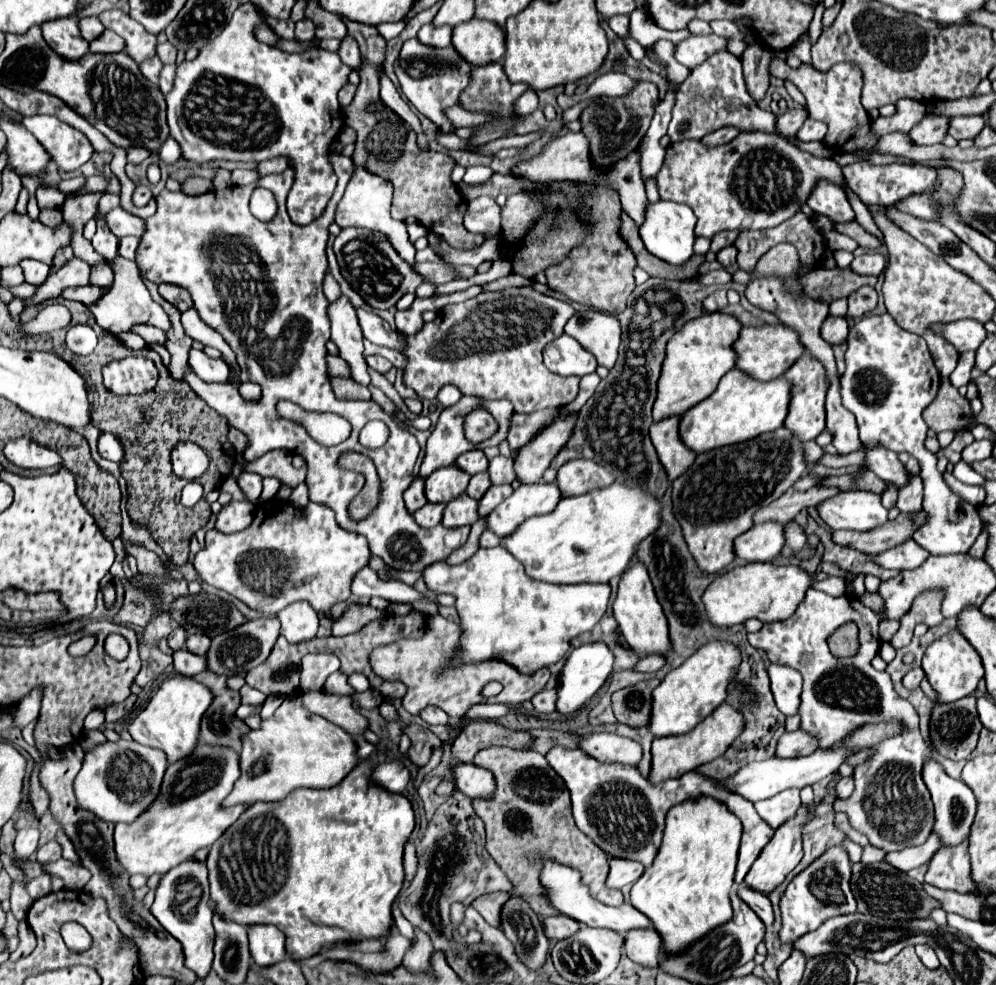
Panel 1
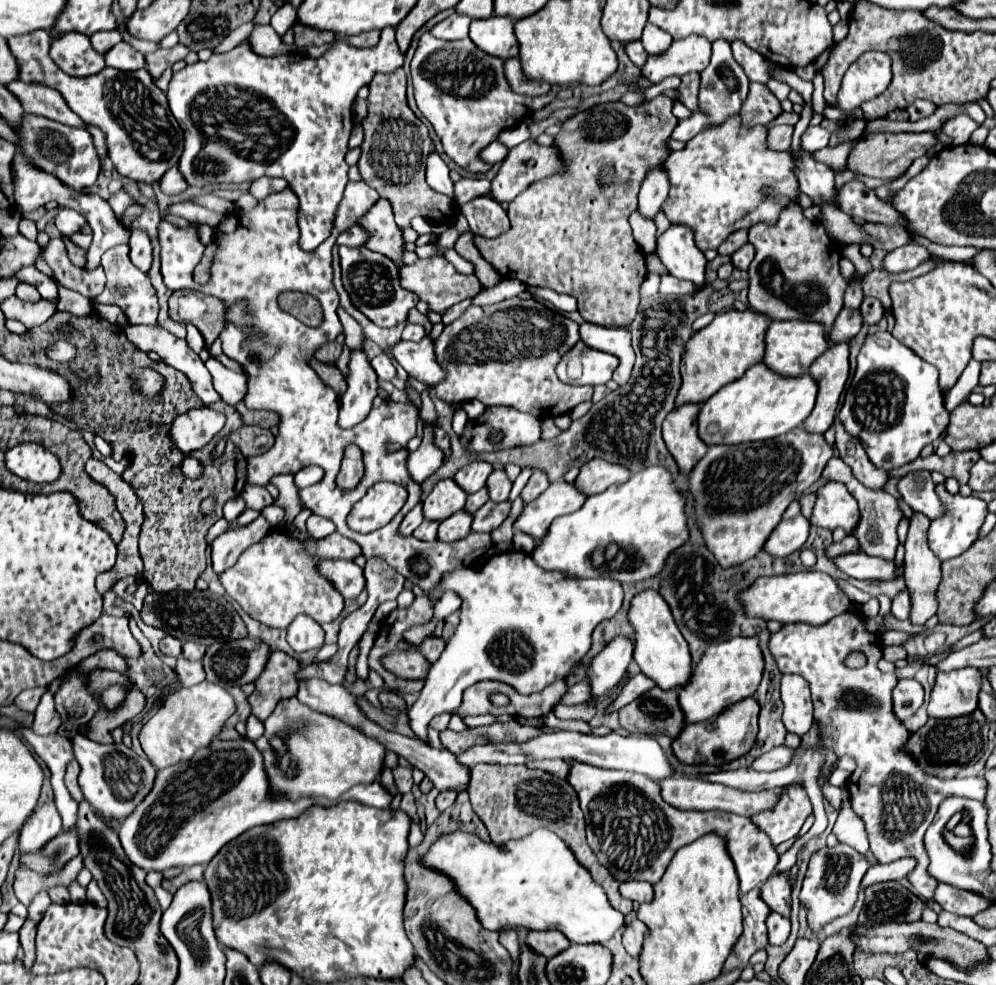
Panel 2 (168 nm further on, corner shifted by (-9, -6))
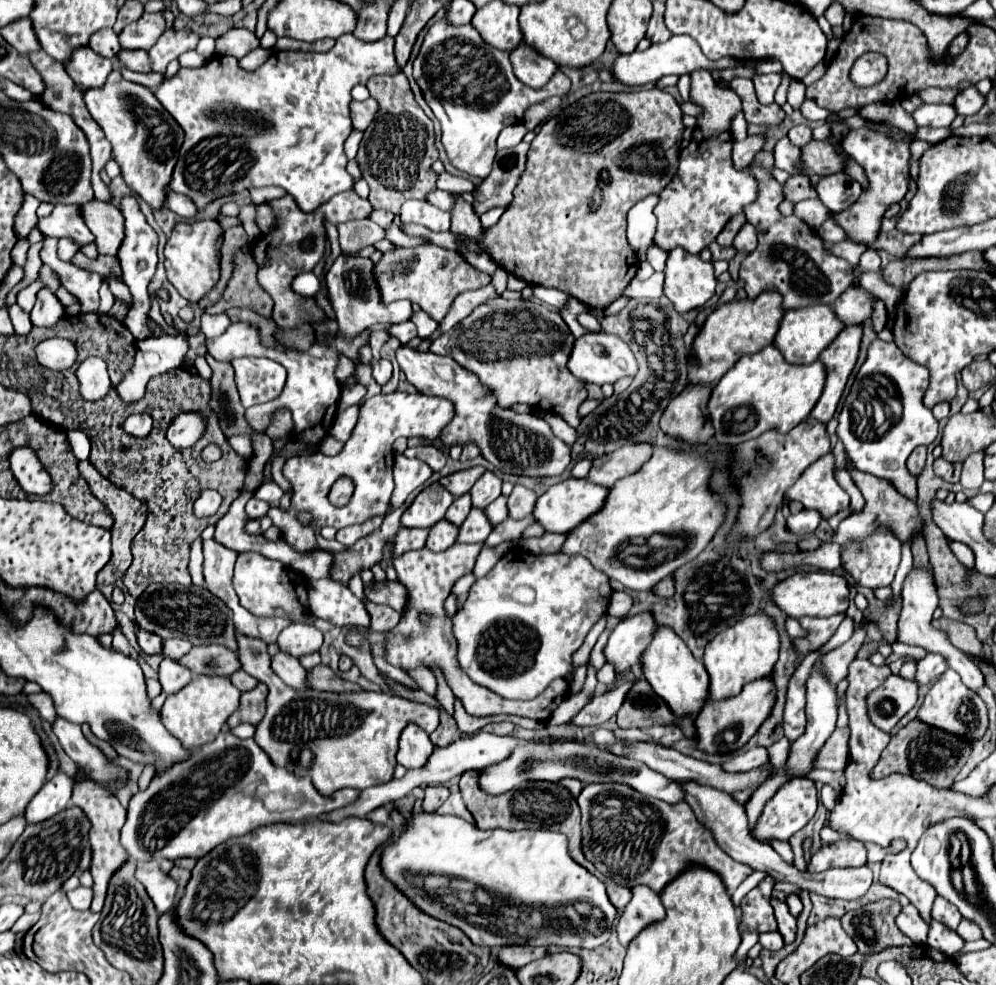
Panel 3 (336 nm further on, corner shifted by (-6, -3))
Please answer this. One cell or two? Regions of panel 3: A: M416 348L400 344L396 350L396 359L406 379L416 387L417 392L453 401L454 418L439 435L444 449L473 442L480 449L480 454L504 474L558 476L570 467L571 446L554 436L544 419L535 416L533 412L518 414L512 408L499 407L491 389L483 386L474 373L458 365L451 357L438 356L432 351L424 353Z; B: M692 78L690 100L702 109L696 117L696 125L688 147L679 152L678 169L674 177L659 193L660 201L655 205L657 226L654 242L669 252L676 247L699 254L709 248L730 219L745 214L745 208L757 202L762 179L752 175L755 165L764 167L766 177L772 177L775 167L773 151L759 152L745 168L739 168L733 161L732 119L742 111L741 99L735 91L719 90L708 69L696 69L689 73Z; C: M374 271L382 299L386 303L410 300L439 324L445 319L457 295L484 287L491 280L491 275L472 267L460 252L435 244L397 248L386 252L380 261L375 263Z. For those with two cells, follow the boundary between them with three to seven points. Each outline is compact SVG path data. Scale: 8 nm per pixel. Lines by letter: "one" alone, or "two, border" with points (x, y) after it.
A: one
B: one
C: one

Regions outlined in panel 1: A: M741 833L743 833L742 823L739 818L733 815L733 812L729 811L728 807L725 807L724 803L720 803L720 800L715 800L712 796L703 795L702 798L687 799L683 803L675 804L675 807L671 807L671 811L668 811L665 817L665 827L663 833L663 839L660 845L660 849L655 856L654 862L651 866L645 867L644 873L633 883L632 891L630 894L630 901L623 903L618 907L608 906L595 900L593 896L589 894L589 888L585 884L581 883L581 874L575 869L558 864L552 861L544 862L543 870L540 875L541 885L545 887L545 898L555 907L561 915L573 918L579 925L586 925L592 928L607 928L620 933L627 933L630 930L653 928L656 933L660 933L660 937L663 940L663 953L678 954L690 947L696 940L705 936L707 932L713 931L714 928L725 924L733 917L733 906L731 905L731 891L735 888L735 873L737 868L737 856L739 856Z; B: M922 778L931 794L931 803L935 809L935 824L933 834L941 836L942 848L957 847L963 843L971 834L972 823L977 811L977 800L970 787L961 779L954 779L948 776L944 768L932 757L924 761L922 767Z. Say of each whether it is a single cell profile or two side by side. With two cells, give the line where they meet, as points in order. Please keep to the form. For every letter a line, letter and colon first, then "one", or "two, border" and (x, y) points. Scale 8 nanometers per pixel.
A: two, border (630, 900), (630, 903), (647, 917), (653, 927)
B: one

